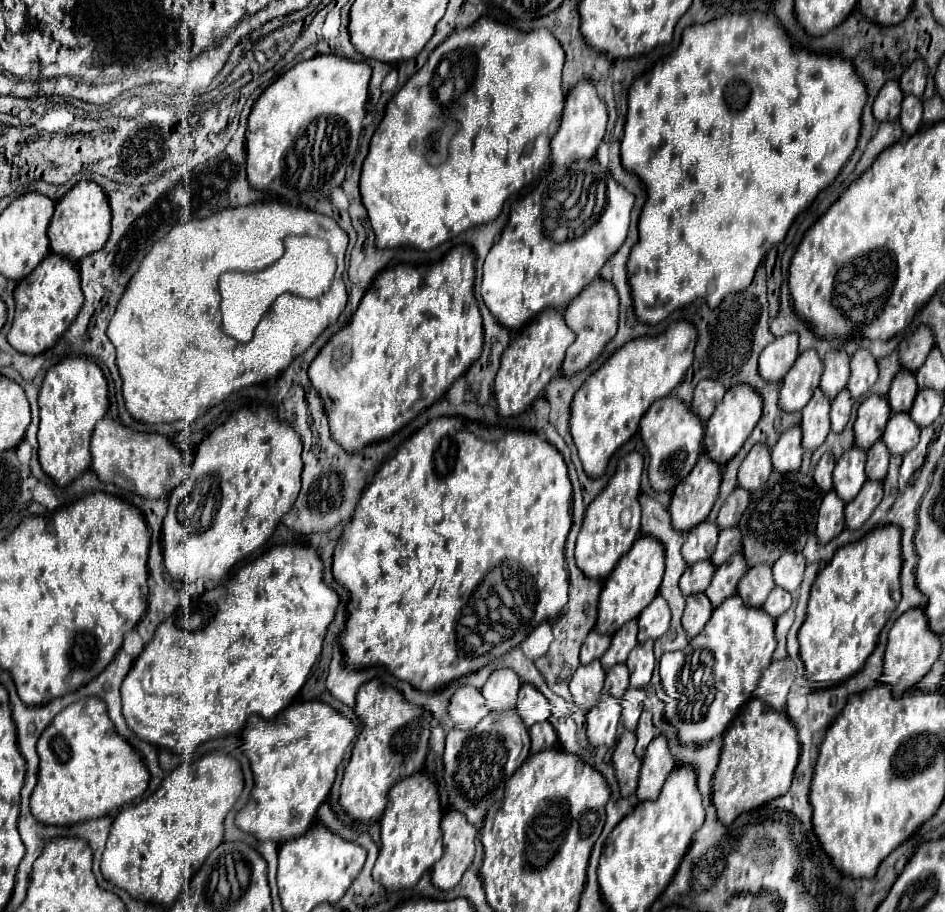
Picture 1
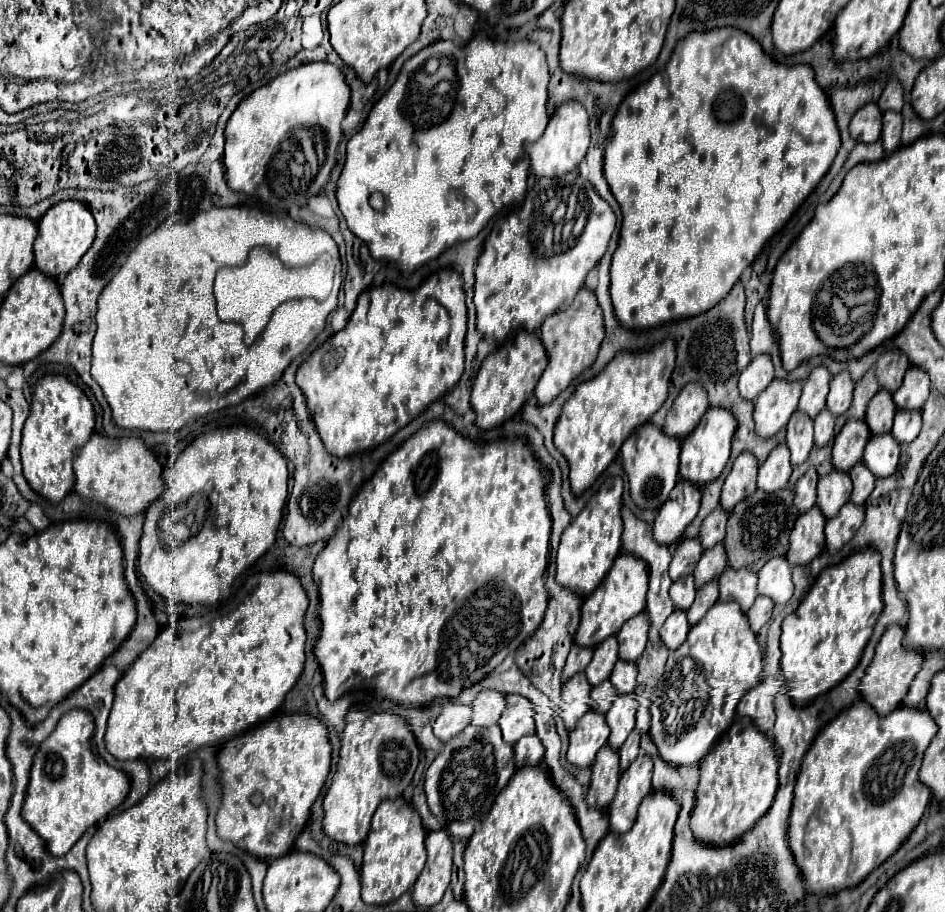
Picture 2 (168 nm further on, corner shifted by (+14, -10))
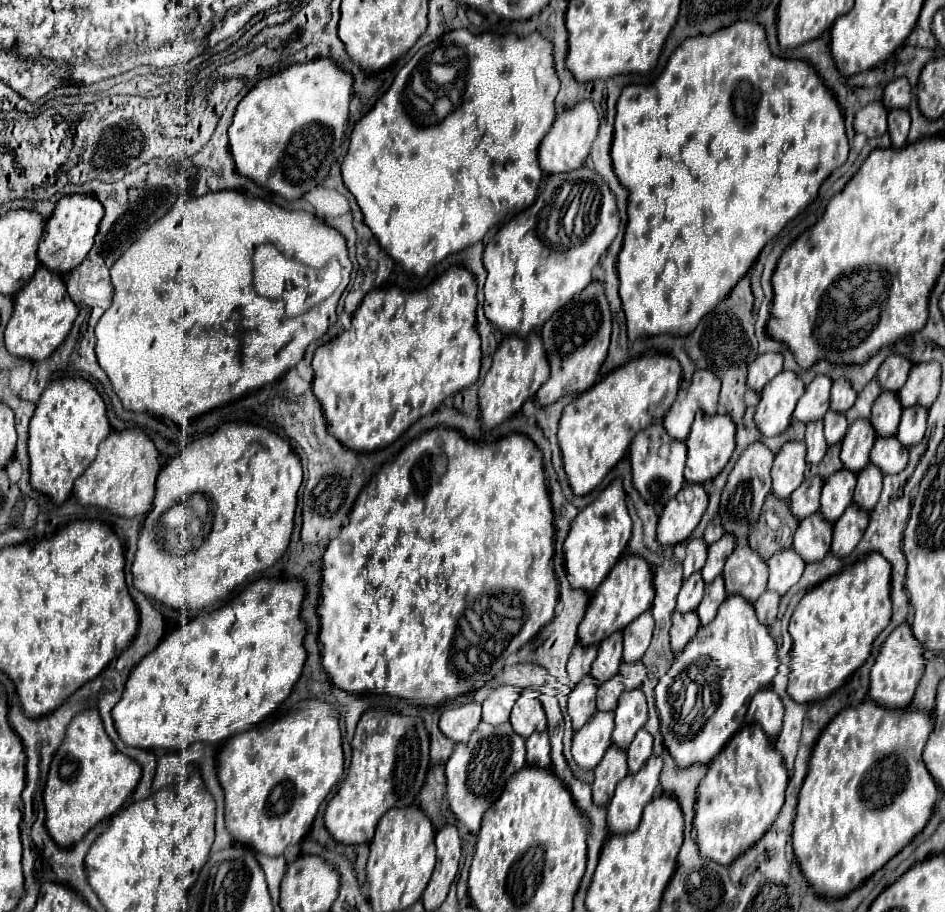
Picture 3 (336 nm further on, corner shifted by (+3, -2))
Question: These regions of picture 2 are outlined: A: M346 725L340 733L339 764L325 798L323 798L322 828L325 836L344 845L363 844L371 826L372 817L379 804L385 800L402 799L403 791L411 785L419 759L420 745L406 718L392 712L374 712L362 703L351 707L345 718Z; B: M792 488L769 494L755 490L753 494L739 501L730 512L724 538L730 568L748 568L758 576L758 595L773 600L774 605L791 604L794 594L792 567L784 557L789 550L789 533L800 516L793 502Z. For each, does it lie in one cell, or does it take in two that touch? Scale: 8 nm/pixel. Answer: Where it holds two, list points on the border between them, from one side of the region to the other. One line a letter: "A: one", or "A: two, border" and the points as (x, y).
A: one
B: two, border (783, 557), (781, 555), (773, 557), (758, 573)

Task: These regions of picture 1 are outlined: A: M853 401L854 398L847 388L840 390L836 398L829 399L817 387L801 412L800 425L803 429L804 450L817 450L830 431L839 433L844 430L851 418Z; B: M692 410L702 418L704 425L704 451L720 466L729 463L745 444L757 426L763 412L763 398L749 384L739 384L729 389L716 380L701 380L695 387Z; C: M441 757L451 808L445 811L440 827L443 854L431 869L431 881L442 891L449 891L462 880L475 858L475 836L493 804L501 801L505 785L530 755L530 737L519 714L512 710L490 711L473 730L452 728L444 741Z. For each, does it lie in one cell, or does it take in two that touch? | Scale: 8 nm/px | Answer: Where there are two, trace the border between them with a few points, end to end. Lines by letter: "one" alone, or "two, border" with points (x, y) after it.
A: two, border (832, 399), (829, 408), (831, 430)
B: two, border (727, 389), (714, 407), (705, 424)
C: two, border (451, 808), (464, 813), (466, 818), (477, 826)

